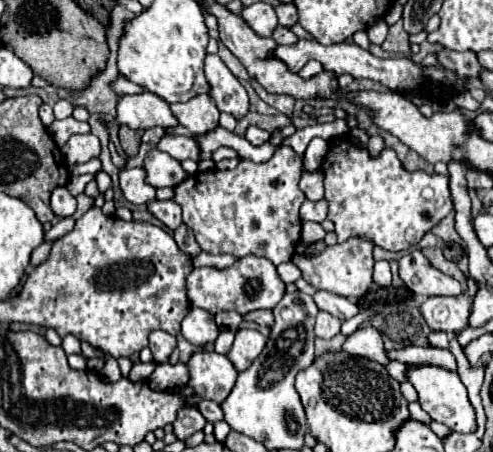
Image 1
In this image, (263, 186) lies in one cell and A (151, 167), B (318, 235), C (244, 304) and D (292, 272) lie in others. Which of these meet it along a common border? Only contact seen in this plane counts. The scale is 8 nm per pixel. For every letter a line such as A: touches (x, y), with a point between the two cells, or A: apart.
A: touches (180, 182)
B: touches (300, 232)
C: touches (258, 256)
D: touches (283, 262)

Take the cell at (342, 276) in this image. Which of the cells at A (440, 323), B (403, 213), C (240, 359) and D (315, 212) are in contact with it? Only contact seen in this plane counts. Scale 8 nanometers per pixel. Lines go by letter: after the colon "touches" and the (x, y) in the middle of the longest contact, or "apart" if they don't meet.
A: apart
B: touches (358, 238)
C: apart
D: apart

